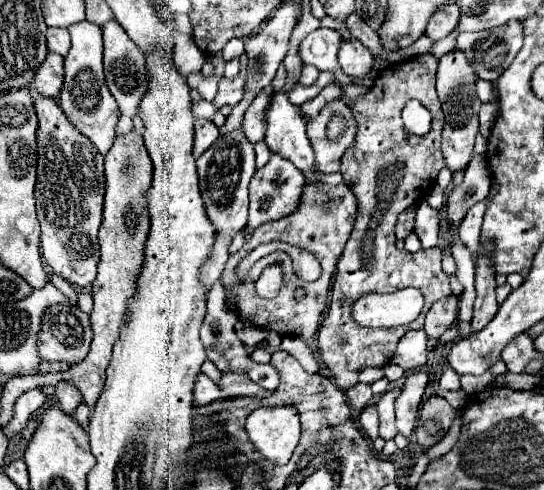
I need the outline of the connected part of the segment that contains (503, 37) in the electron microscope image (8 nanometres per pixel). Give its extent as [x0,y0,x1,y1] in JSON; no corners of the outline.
[456,21,524,81]

